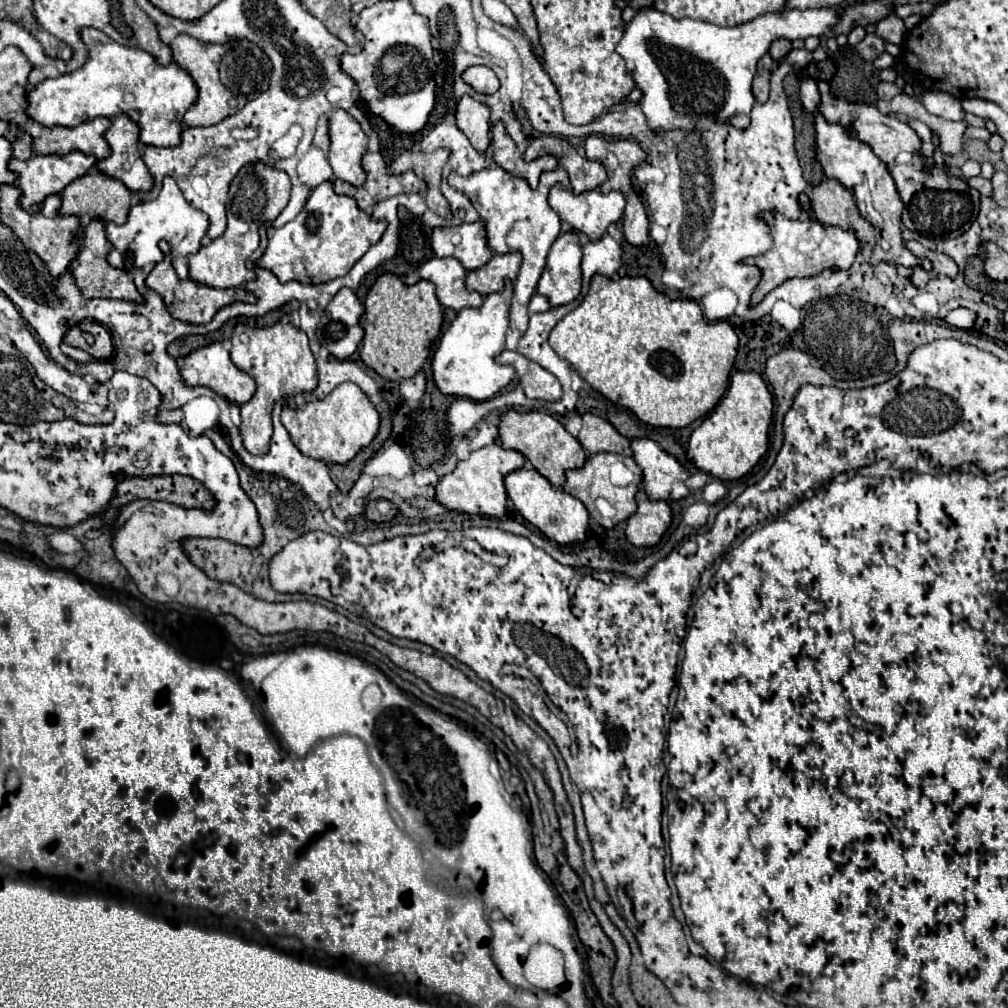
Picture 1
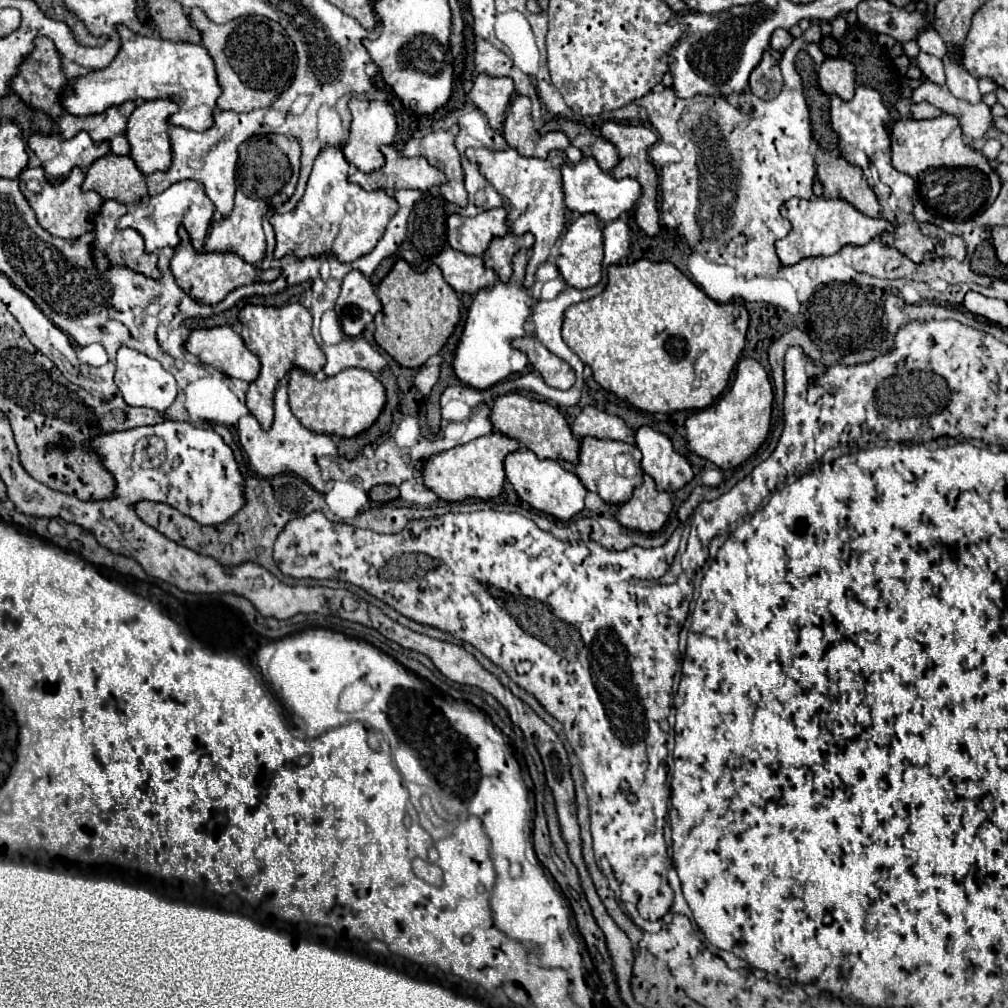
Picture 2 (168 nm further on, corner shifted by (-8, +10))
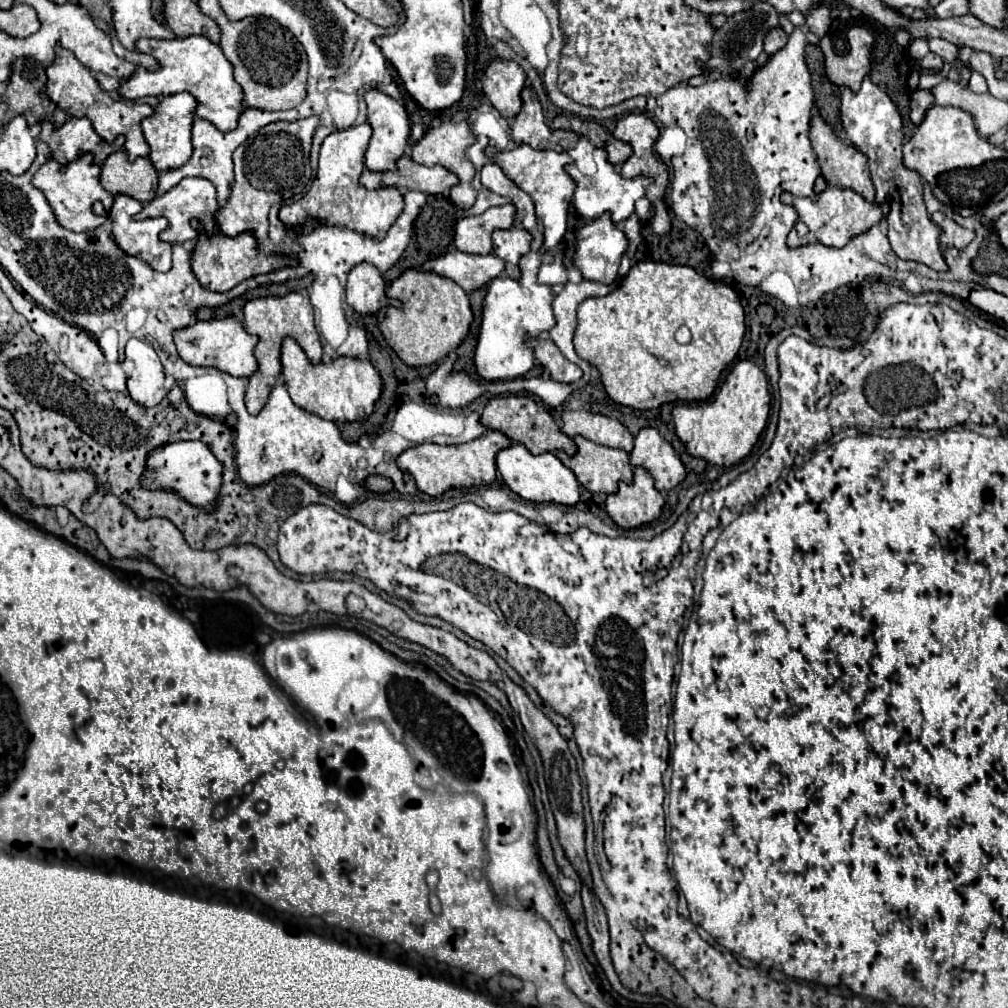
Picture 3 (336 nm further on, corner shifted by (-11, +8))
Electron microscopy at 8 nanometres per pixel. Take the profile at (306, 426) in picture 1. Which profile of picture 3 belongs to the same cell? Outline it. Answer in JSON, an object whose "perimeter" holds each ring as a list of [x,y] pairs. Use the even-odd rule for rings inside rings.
{"perimeter":[[[289,337],[283,341],[281,347],[281,365],[293,403],[333,423],[365,421],[373,413],[375,403],[383,389],[379,373],[367,359],[335,359],[329,365],[325,363],[313,365],[303,353],[303,349]]]}

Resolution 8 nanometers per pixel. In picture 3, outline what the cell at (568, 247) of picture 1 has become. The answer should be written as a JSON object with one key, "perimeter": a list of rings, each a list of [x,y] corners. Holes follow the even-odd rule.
{"perimeter":[[[603,213],[601,217],[597,217],[595,221],[583,225],[577,231],[577,241],[575,241],[575,253],[573,253],[573,267],[583,275],[583,279],[589,281],[597,281],[597,283],[613,283],[619,271],[619,261],[621,255],[627,247],[627,239],[623,239],[623,231],[619,231],[619,227],[611,221],[611,215]]]}

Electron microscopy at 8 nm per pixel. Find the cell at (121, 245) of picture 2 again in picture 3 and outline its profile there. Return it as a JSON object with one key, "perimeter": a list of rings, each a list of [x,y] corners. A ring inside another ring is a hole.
{"perimeter":[[[117,195],[115,201],[113,201],[113,207],[109,211],[109,221],[113,225],[113,239],[115,243],[119,245],[121,251],[125,251],[127,255],[133,255],[133,257],[139,257],[141,261],[145,261],[147,265],[151,265],[155,271],[169,271],[171,269],[171,245],[169,243],[163,243],[159,239],[159,233],[163,229],[167,229],[169,221],[163,219],[163,217],[157,217],[157,219],[143,219],[143,221],[137,221],[133,219],[135,213],[141,211],[141,203],[129,195]]]}

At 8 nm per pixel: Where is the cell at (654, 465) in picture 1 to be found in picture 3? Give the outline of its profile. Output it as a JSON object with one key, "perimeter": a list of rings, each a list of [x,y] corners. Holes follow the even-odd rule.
{"perimeter":[[[645,427],[635,437],[631,451],[631,465],[647,469],[659,491],[675,489],[687,475],[681,459],[675,455],[669,441],[665,441],[657,429]]]}

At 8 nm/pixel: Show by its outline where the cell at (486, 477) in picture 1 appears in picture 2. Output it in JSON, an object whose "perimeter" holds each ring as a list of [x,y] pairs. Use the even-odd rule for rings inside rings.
{"perimeter":[[[492,431],[484,437],[478,437],[466,445],[436,453],[424,459],[422,475],[424,485],[434,491],[442,501],[464,501],[468,497],[476,499],[494,499],[504,489],[504,457],[516,451],[520,445],[516,439],[502,435],[500,431]]]}

